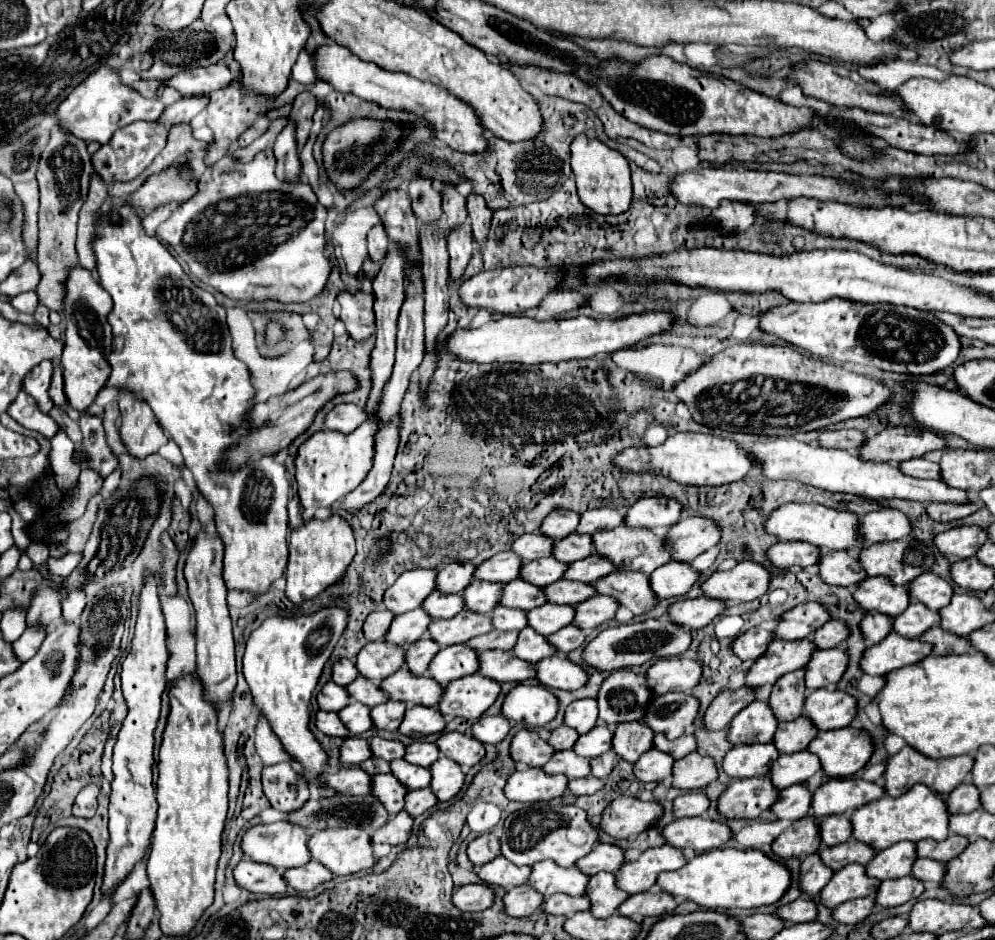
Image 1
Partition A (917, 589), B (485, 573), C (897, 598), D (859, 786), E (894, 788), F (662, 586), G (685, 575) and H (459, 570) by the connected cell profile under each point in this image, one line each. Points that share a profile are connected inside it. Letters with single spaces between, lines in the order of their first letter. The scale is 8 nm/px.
A
B
C
D
E
F G
H

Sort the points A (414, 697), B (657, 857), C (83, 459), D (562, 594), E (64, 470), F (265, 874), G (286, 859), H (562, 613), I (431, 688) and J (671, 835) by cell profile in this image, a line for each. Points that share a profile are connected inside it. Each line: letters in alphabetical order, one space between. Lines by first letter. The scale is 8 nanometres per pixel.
A I
B
C
D
E
F
G
H
J

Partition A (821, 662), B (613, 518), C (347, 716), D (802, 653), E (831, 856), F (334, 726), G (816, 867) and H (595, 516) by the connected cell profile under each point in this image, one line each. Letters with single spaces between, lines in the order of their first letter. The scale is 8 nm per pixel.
A
B H
C
D
E
F
G

